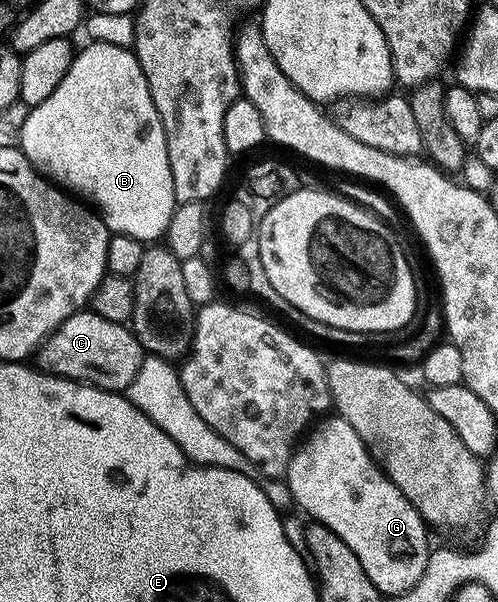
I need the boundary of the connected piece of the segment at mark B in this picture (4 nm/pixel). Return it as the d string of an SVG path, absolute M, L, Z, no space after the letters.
M111 46L103 51L105 53L99 53L96 49L88 49L85 53L77 52L75 54L70 71L66 71L66 79L62 79L62 83L58 83L58 88L54 90L54 95L50 95L50 99L46 99L42 103L29 108L28 117L20 128L18 147L26 155L28 162L36 168L37 173L51 179L57 186L71 191L77 198L83 199L89 206L99 210L104 218L105 225L108 226L112 233L130 235L139 241L152 243L167 234L168 224L172 222L172 218L178 209L176 192L174 191L174 179L170 171L170 159L168 158L168 144L164 134L164 125L161 123L158 111L154 107L154 99L150 95L148 80L138 63L135 52L131 48L122 46Z

